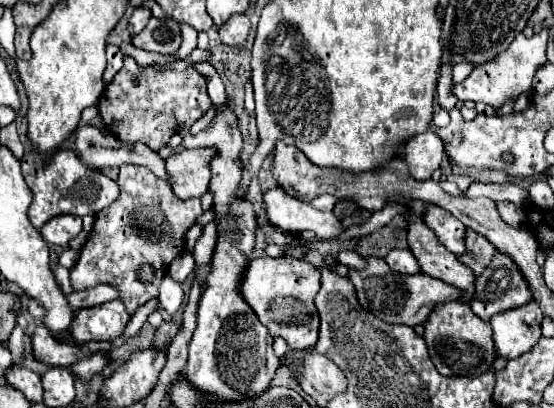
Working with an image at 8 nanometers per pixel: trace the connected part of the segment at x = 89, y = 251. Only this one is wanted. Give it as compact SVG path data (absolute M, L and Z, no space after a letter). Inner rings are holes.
M137 165L121 167L117 183L121 187L121 195L117 201L113 201L109 207L105 207L103 211L97 213L93 231L89 233L89 239L79 253L79 261L71 269L71 285L75 291L83 291L83 289L97 287L100 284L111 284L118 289L119 299L126 306L128 313L133 314L137 307L141 307L143 303L147 303L149 299L159 295L159 285L163 281L163 275L167 273L169 263L185 251L185 233L203 215L203 207L201 207L201 199L187 199L187 201L179 199L171 191L167 181L157 179L145 167L137 167ZM141 263L151 263L157 269L155 279L151 283L139 281L137 267Z

